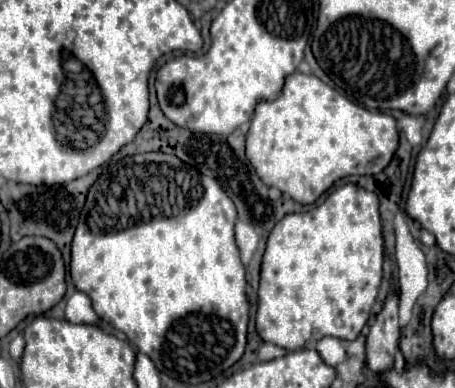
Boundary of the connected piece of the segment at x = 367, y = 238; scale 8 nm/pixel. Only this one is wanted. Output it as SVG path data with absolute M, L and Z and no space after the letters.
M343 184L341 188L333 190L323 204L315 206L309 212L293 212L287 214L285 218L281 218L269 238L267 238L267 248L263 254L263 264L261 264L261 280L259 280L259 308L257 308L257 334L261 336L261 340L277 344L285 350L299 350L305 346L313 346L317 340L321 340L323 336L335 336L335 338L343 338L343 340L355 340L359 336L359 332L363 330L363 326L367 324L369 316L371 316L371 306L377 298L379 292L379 284L383 278L383 232L381 232L381 218L379 218L379 200L373 192L359 188L355 184Z

